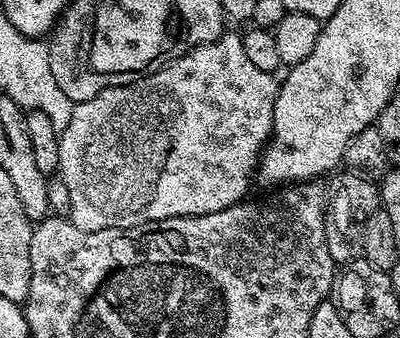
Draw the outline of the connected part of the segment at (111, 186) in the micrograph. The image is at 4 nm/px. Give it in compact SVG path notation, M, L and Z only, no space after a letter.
M224 33L208 45L194 47L188 54L169 60L165 67L151 70L128 85L109 87L96 93L96 97L88 101L75 103L72 109L72 121L68 121L58 141L60 145L58 170L65 184L68 185L68 194L71 198L68 218L71 223L85 231L117 231L128 227L145 227L152 223L159 223L162 219L216 213L241 203L247 198L246 190L250 187L250 178L259 170L262 152L274 133L274 106L280 83L275 72L260 69L257 65L252 65L248 57L244 57L241 34L230 34Z

